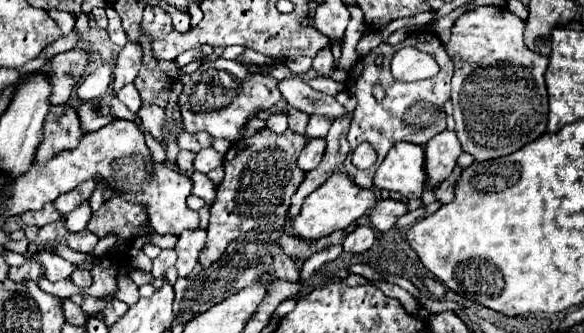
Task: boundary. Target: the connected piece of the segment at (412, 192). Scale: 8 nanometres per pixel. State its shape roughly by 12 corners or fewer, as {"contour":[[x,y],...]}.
{"contour":[[395,144],[375,188],[407,198],[408,212],[427,186],[425,148]]}

